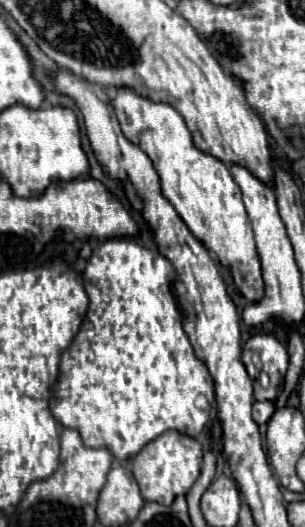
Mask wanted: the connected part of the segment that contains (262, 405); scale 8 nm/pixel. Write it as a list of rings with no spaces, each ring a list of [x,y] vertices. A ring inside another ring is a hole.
[[[253,402],[253,420],[257,424],[267,424],[267,420],[273,416],[275,404],[273,402]]]

